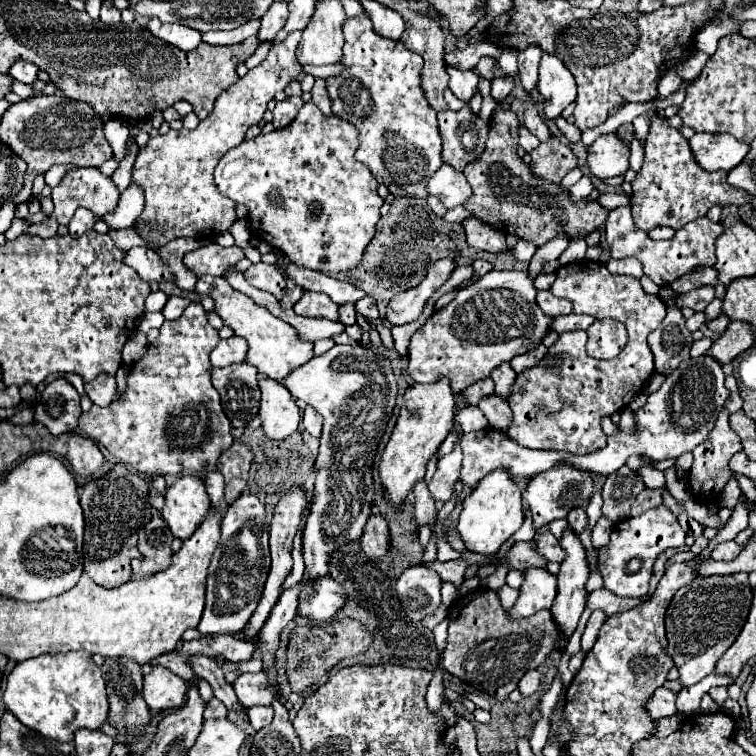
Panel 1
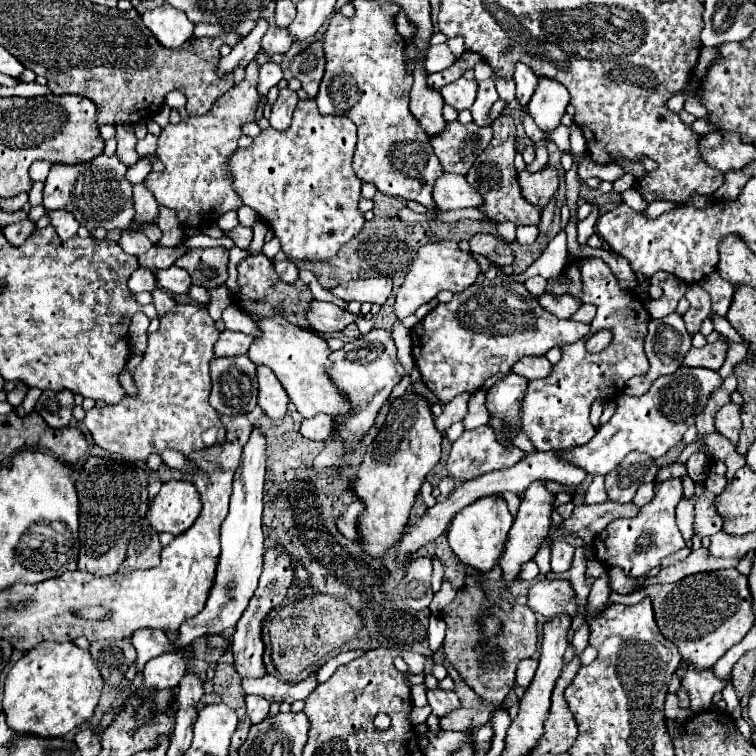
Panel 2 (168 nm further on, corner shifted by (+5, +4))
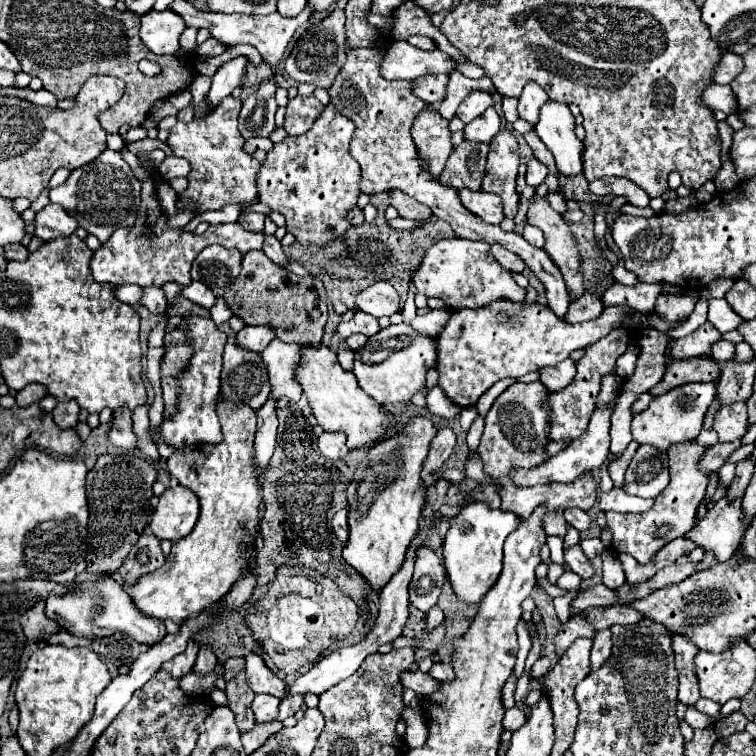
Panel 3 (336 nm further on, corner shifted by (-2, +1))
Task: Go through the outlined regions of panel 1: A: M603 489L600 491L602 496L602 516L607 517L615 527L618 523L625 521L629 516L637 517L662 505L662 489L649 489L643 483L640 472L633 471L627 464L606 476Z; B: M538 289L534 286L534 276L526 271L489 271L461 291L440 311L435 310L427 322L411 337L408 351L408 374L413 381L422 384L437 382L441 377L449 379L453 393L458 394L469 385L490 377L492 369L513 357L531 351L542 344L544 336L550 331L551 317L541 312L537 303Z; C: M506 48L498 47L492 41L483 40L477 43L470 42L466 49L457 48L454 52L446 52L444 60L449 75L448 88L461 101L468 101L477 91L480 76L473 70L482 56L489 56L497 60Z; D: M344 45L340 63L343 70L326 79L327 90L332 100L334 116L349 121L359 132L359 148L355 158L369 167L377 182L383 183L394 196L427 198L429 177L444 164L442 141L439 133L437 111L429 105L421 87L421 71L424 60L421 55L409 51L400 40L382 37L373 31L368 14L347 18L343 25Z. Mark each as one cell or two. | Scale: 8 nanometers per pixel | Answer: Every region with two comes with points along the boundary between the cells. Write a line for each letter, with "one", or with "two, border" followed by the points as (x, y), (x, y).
A: two, border (645, 488), (633, 499), (629, 509), (630, 515)
B: one
C: two, border (446, 66), (452, 65), (458, 68), (472, 69)
D: one

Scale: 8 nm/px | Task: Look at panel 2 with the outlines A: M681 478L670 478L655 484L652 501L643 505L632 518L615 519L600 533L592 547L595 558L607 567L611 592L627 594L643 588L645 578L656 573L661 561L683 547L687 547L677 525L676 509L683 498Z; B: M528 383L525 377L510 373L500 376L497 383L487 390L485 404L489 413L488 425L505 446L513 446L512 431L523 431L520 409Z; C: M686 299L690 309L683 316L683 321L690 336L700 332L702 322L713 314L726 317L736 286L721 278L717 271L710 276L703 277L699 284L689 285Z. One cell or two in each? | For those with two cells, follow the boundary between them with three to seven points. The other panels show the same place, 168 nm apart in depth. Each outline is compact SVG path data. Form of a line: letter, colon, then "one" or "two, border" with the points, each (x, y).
A: two, border (607, 568), (616, 566), (626, 575), (634, 577), (643, 575), (645, 577)
B: one
C: two, border (699, 283), (710, 297), (713, 313)

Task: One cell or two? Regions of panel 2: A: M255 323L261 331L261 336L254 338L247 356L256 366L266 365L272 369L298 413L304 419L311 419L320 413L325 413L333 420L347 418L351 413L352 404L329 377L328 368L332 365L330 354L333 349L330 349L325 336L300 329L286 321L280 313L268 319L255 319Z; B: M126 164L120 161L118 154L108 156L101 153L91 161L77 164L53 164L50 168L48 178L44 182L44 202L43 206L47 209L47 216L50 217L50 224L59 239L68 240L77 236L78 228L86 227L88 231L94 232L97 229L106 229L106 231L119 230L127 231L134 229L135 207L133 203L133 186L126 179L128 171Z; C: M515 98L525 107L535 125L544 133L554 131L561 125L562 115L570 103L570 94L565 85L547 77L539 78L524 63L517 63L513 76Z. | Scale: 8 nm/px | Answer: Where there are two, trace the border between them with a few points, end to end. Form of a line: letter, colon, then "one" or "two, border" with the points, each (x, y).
A: one
B: two, border (47, 210), (67, 210), (81, 226)
C: two, border (539, 78), (533, 93), (526, 108)

